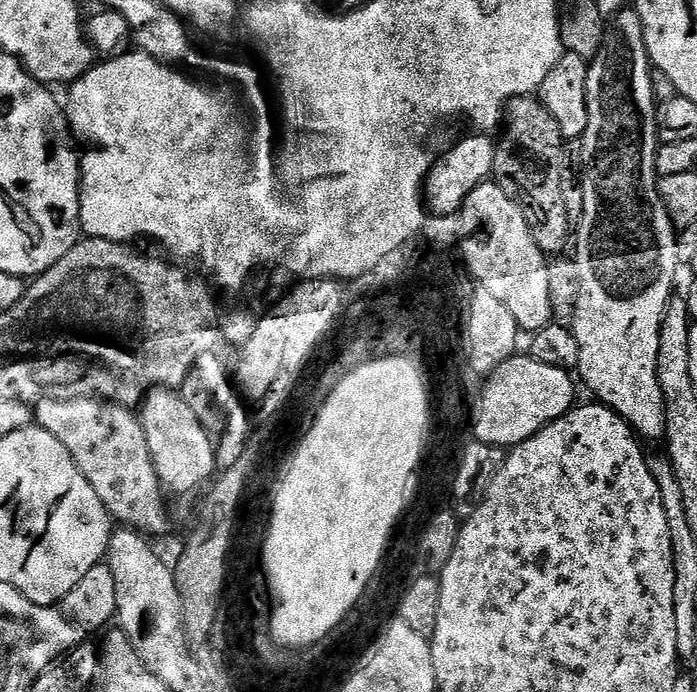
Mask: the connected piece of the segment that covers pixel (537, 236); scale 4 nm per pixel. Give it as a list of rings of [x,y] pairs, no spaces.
[[[535,95],[519,96],[508,103],[503,128],[504,141],[496,144],[492,176],[500,189],[524,209],[535,242],[545,255],[552,256],[570,244],[568,204],[564,201],[564,135]]]

